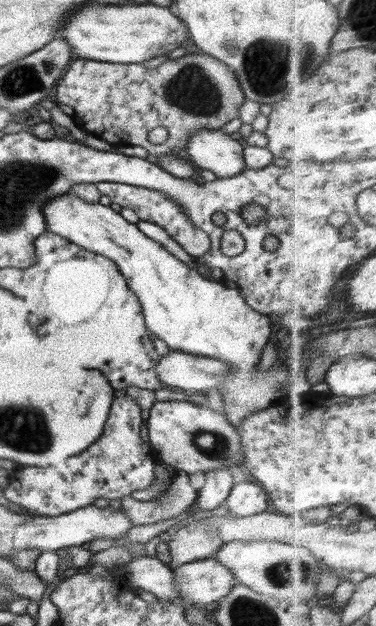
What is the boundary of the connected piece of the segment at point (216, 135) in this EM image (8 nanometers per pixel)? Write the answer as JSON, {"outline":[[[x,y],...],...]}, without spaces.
{"outline":[[[200,129],[189,136],[183,154],[194,166],[211,170],[217,178],[228,178],[247,168],[243,147],[243,142],[221,129]]]}

